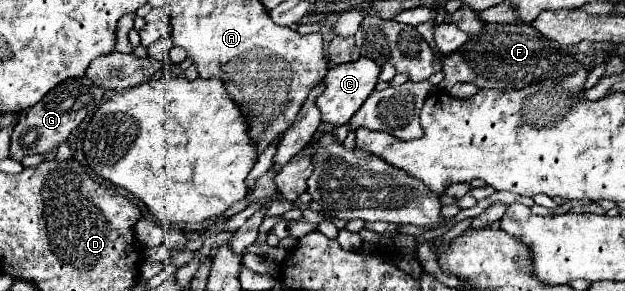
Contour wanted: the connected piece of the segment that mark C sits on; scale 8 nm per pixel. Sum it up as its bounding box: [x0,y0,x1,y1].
[318,58,380,126]

